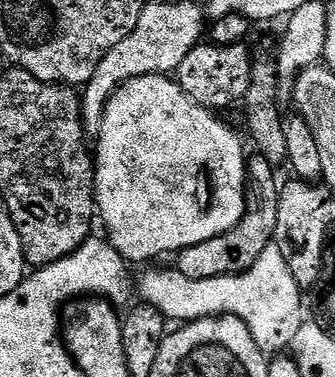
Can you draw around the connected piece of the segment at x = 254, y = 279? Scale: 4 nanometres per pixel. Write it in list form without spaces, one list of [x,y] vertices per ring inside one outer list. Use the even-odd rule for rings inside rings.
[[[272,242],[245,274],[196,281],[173,267],[159,271],[154,285],[146,289],[142,300],[162,312],[168,320],[177,319],[179,323],[207,319],[209,316],[237,316],[245,321],[264,354],[279,355],[290,348],[305,322],[301,295],[302,288],[297,285],[280,247]]]

